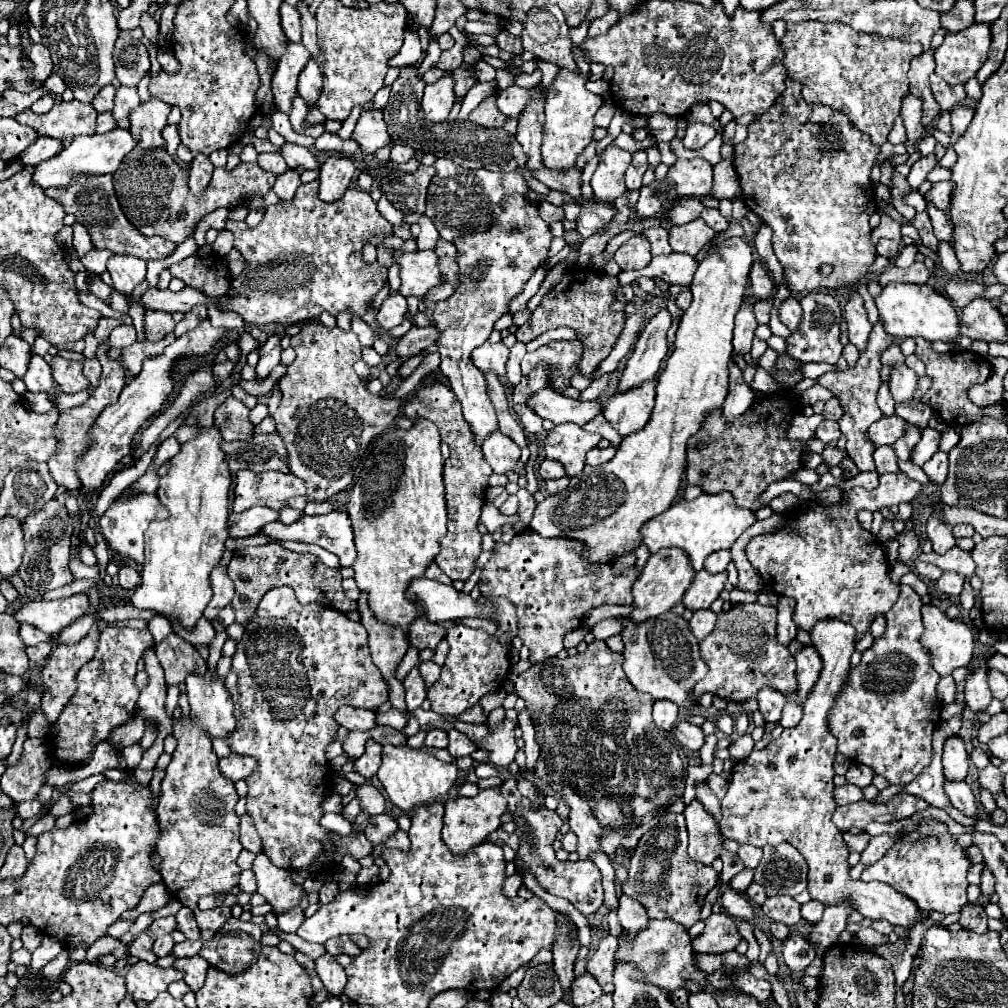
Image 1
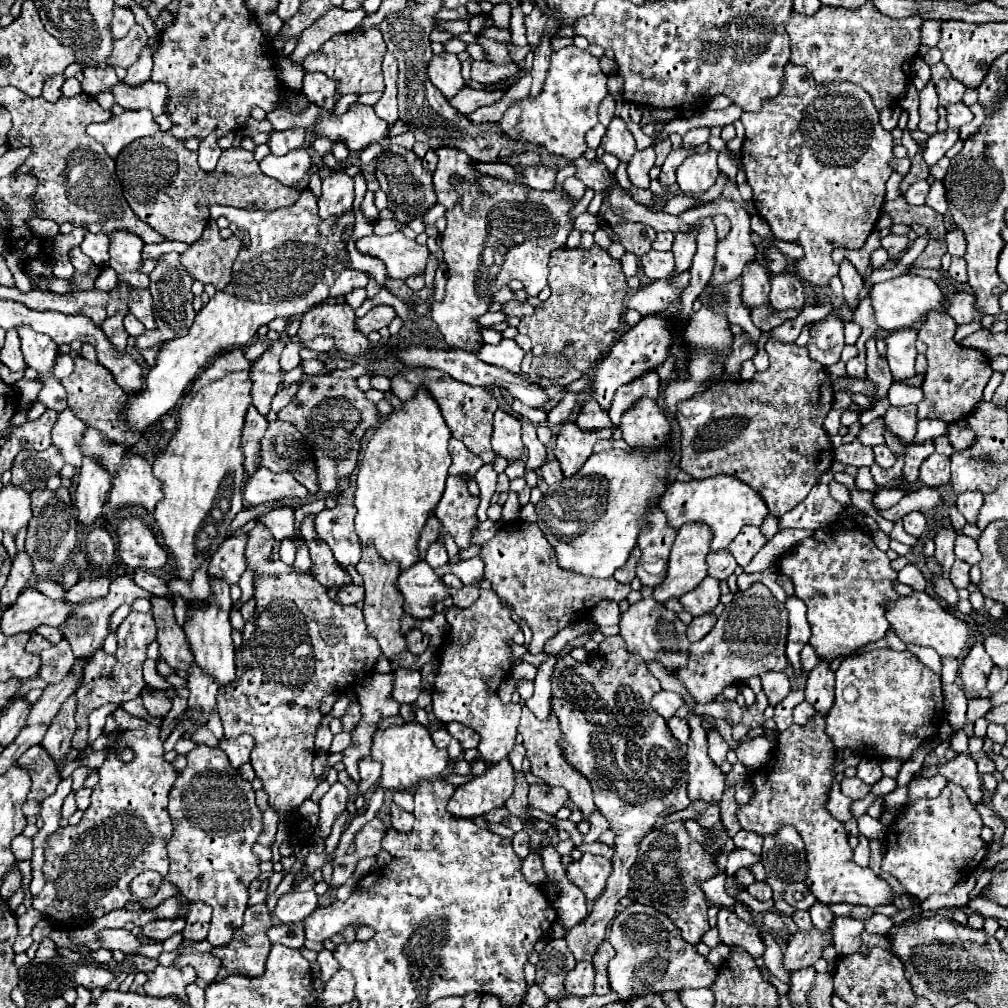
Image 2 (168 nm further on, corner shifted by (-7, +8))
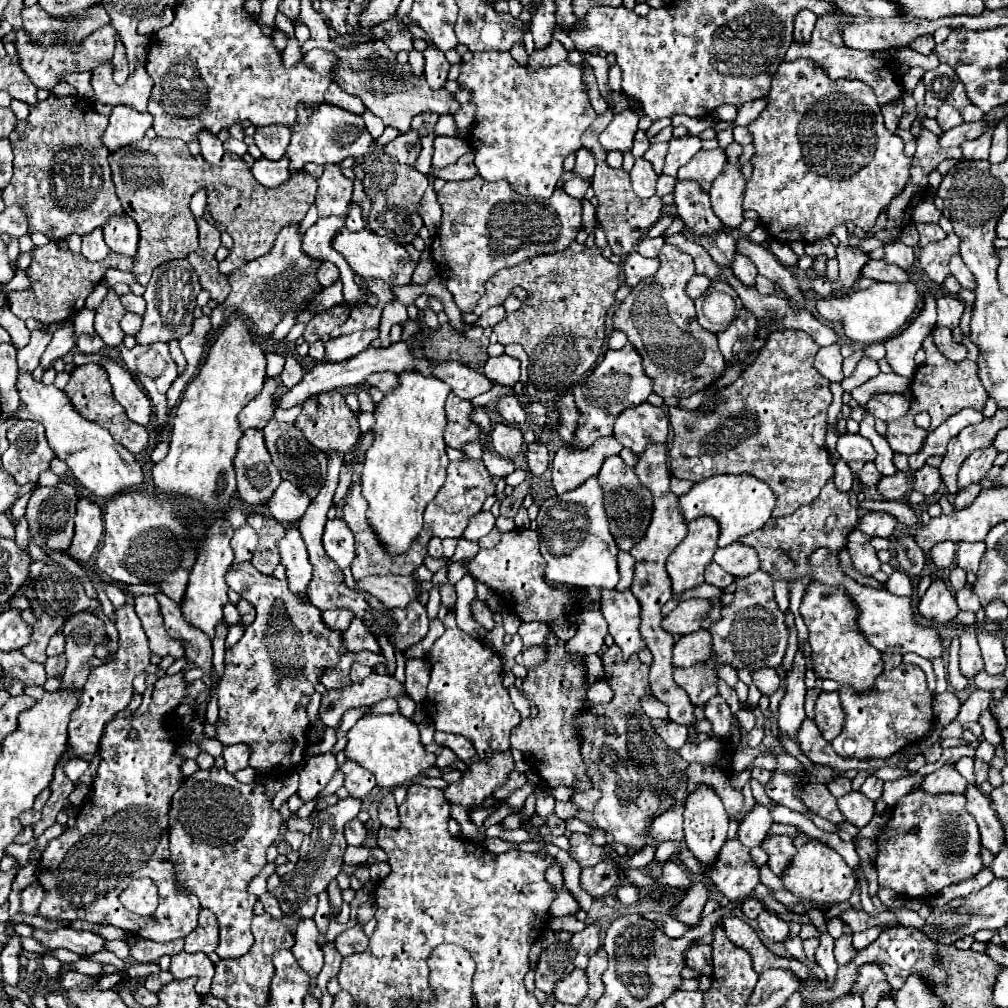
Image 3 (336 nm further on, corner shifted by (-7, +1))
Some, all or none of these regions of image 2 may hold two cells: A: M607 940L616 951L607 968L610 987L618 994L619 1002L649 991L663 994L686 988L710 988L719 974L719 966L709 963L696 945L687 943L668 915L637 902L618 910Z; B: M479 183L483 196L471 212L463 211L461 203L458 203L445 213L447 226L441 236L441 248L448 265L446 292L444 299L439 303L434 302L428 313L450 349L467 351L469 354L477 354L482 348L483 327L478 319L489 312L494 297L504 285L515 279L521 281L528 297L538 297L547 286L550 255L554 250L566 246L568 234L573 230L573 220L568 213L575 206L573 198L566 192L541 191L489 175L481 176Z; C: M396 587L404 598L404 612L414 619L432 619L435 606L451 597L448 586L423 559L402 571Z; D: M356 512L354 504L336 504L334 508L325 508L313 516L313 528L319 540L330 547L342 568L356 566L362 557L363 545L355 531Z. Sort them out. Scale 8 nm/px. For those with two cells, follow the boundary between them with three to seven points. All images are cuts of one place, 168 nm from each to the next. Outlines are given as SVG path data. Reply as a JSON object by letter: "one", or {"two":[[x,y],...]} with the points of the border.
{"A":"one","B":"one","C":"one","D":"one"}

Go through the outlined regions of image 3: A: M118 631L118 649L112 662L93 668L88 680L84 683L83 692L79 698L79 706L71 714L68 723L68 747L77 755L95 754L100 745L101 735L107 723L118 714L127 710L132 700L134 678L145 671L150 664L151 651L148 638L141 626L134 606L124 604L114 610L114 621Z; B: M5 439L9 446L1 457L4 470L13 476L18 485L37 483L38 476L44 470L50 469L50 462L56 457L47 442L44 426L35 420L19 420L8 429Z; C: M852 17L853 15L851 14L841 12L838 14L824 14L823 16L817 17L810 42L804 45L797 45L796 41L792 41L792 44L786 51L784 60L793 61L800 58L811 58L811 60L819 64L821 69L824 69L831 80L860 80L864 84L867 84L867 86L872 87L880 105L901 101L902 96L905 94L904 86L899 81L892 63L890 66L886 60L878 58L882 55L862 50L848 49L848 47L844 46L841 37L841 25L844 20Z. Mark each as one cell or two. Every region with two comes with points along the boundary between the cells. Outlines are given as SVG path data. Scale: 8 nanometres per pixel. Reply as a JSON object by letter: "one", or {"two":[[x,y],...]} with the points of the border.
{"A":"one","B":"one","C":"one"}

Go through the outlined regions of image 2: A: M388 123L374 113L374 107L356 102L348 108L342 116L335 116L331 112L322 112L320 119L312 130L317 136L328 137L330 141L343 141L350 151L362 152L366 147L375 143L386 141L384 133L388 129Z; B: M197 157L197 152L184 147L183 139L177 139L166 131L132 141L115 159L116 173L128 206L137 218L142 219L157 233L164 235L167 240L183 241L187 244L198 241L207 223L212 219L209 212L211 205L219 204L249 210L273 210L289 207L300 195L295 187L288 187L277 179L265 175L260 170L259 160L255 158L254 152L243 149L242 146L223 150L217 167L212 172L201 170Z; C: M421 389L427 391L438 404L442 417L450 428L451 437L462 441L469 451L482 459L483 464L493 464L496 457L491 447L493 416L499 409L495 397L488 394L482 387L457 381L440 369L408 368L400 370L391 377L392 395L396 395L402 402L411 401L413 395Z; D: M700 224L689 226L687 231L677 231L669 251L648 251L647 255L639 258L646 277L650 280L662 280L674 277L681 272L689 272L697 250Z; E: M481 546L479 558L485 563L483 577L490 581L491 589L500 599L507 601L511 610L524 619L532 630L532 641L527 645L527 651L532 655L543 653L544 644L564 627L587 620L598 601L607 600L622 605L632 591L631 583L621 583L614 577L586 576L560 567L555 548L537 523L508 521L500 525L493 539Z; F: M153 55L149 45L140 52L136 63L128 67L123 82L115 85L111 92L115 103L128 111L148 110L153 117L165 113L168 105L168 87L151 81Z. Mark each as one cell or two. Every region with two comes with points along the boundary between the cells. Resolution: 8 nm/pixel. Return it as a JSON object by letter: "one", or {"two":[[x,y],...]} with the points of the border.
{"A":"one","B":"one","C":"one","D":{"two":[[671,249],[675,265],[671,273],[672,276]]},"E":"one","F":{"two":[[150,80],[136,86],[130,86],[123,81]]}}

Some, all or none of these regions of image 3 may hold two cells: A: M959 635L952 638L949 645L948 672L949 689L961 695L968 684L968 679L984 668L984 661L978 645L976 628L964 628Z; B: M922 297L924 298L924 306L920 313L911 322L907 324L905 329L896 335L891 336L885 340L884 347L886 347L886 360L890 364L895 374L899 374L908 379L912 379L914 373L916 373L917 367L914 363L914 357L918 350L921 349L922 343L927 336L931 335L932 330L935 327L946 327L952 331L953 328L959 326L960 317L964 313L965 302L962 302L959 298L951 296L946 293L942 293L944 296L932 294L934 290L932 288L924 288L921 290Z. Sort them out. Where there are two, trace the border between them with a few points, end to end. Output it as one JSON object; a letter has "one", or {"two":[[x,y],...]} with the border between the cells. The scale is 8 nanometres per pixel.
{"A":{"two":[[959,635],[958,665],[961,673],[967,679]]},"B":{"two":[[937,296],[935,299],[935,326]]}}

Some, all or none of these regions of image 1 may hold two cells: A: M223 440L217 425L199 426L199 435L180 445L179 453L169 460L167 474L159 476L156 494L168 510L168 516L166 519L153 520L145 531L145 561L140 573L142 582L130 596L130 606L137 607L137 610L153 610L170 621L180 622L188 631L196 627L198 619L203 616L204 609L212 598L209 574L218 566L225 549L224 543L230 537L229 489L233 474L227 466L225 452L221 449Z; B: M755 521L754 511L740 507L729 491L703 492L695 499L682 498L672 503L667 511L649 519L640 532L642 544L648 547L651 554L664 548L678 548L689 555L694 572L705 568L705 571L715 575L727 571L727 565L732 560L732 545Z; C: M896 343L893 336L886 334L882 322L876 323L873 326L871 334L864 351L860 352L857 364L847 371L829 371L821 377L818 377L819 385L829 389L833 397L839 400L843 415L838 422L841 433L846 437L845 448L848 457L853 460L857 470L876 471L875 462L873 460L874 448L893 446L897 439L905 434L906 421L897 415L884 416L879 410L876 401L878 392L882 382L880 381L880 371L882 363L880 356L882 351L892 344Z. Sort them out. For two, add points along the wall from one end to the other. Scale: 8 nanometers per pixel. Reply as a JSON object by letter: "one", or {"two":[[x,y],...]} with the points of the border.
{"A":"one","B":{"two":[[729,550],[723,548],[712,552],[703,561],[704,567]]},"C":{"two":[[884,416],[874,421],[866,431],[868,440],[873,448]]}}

